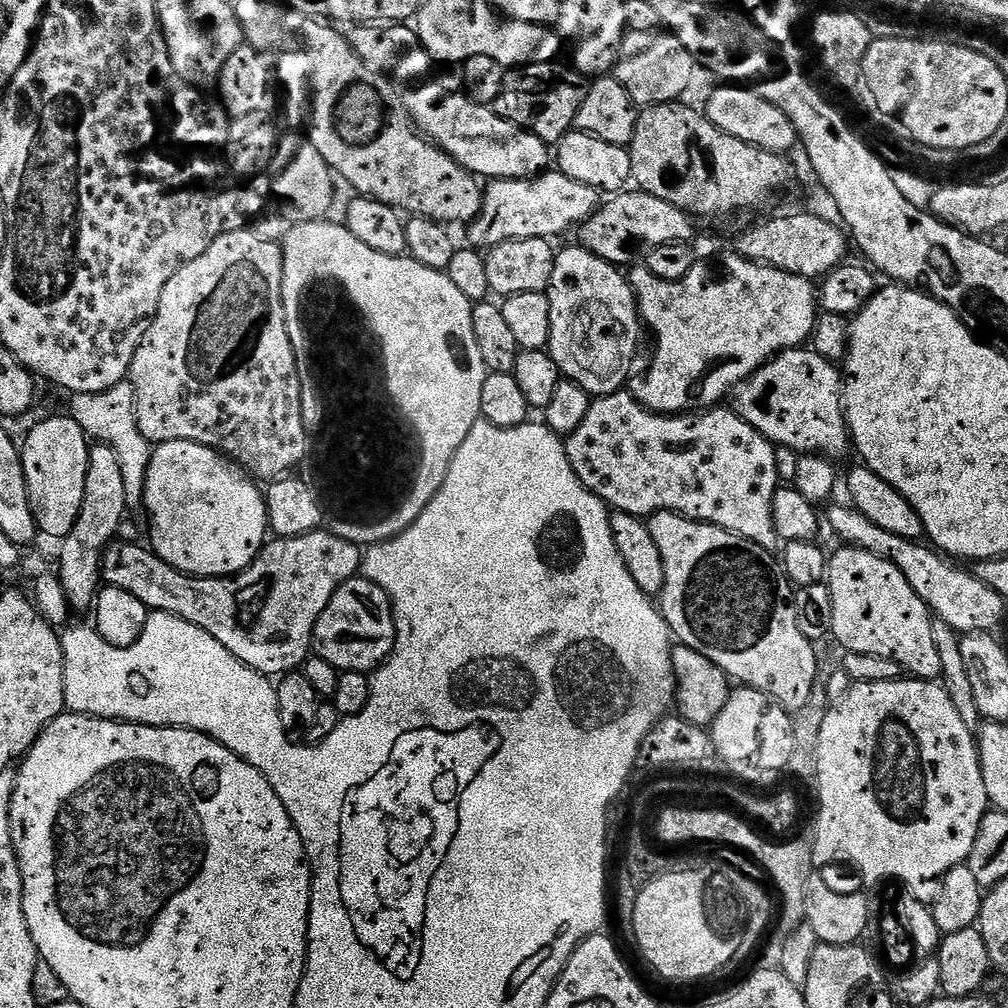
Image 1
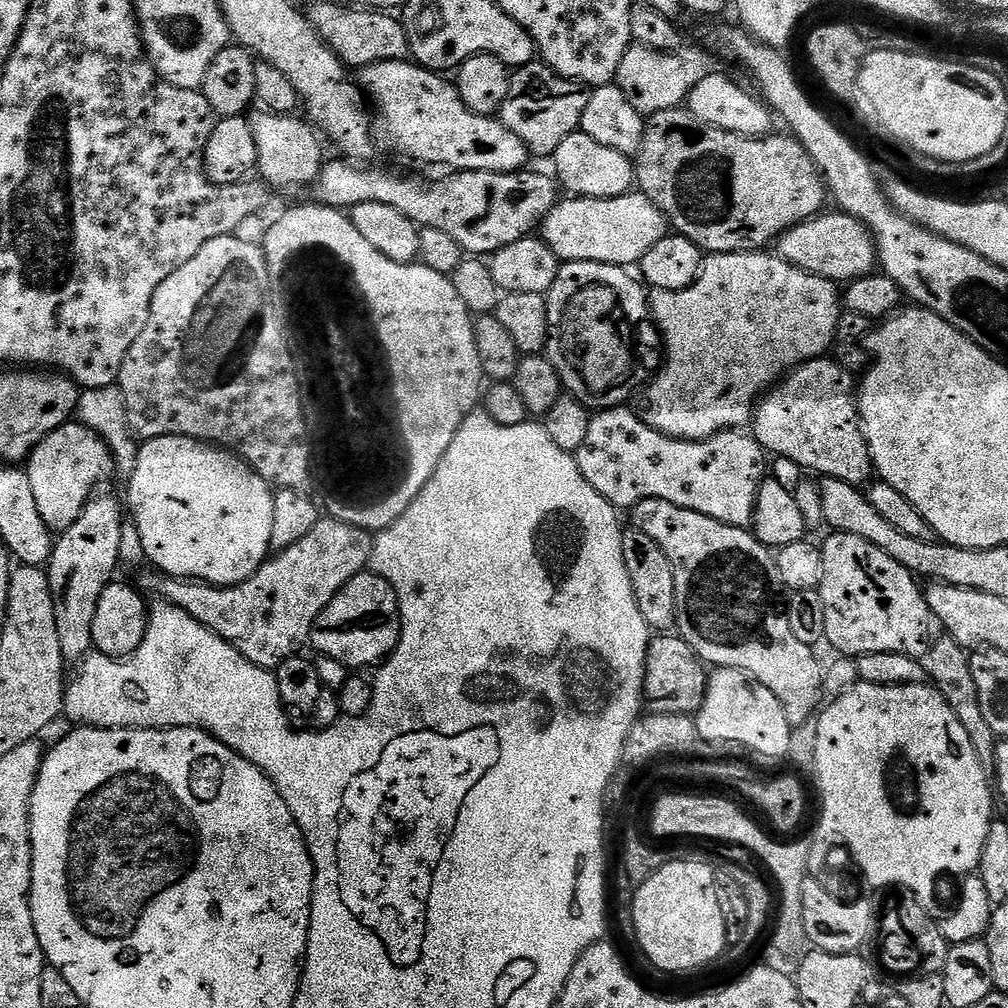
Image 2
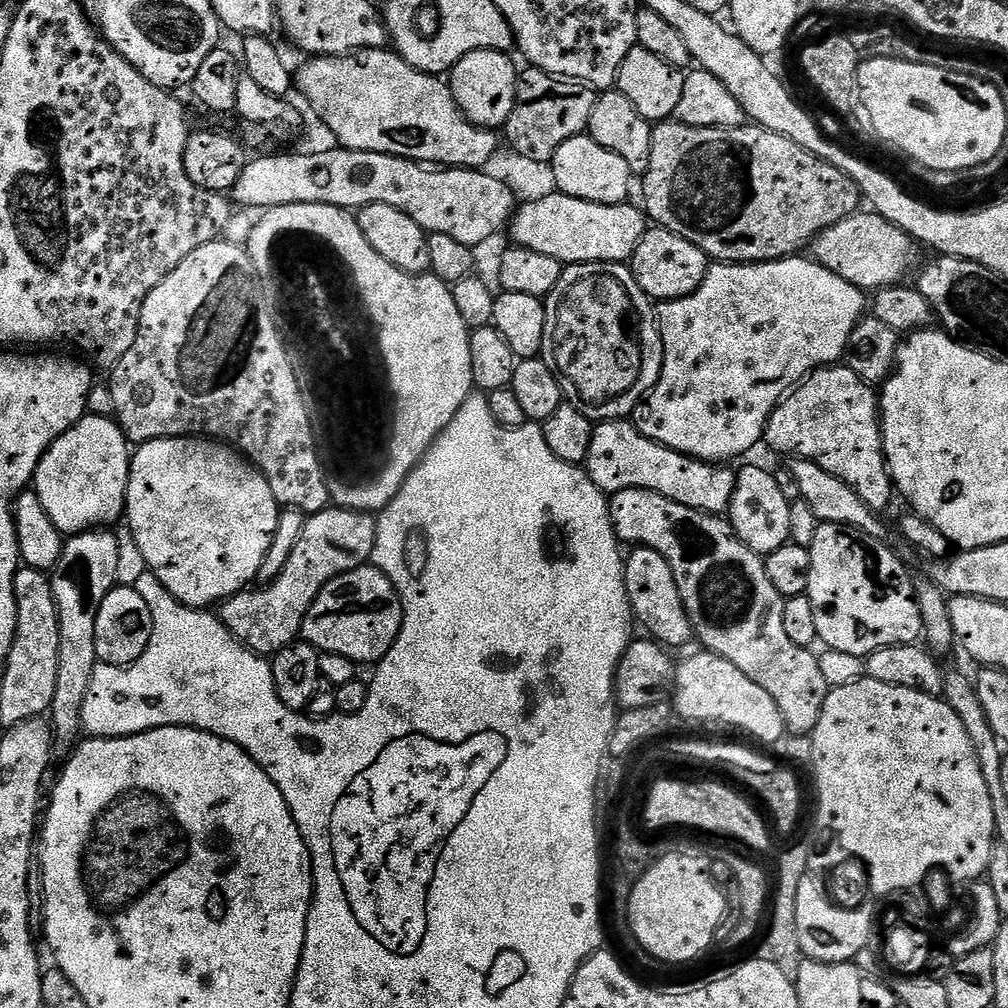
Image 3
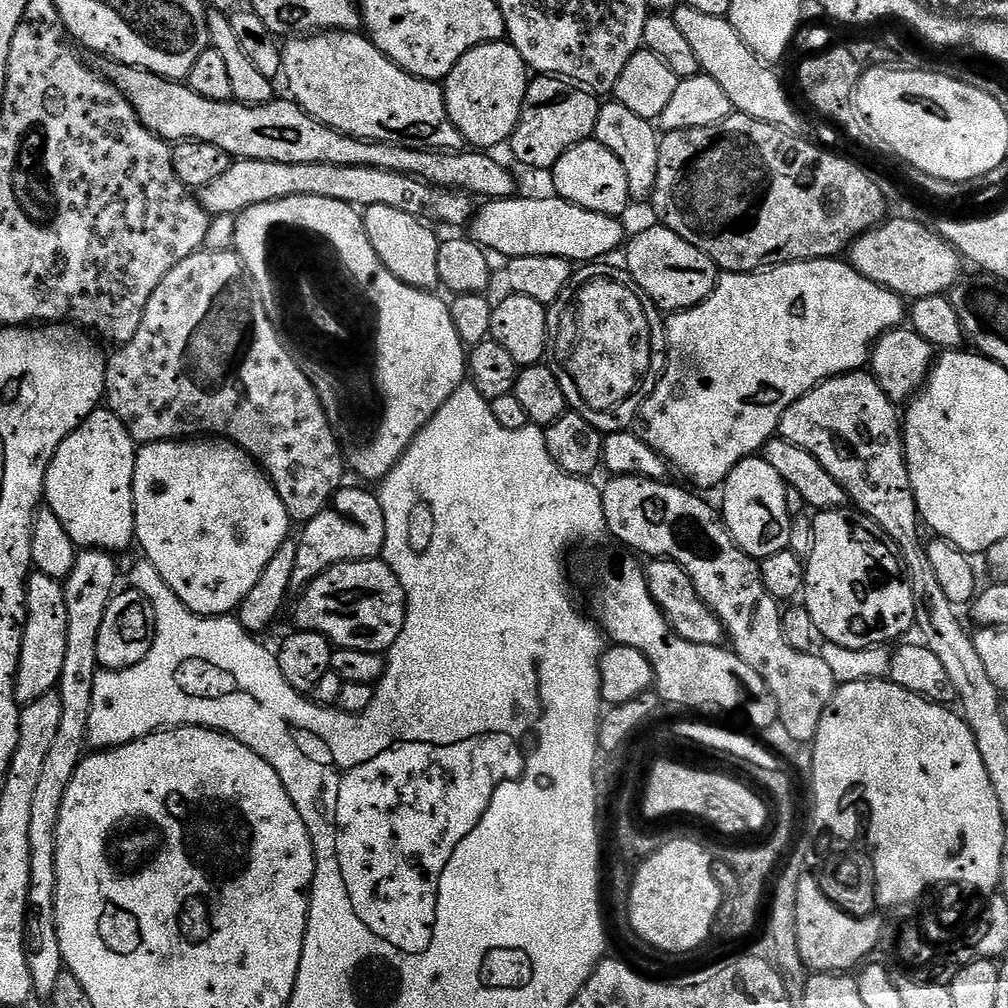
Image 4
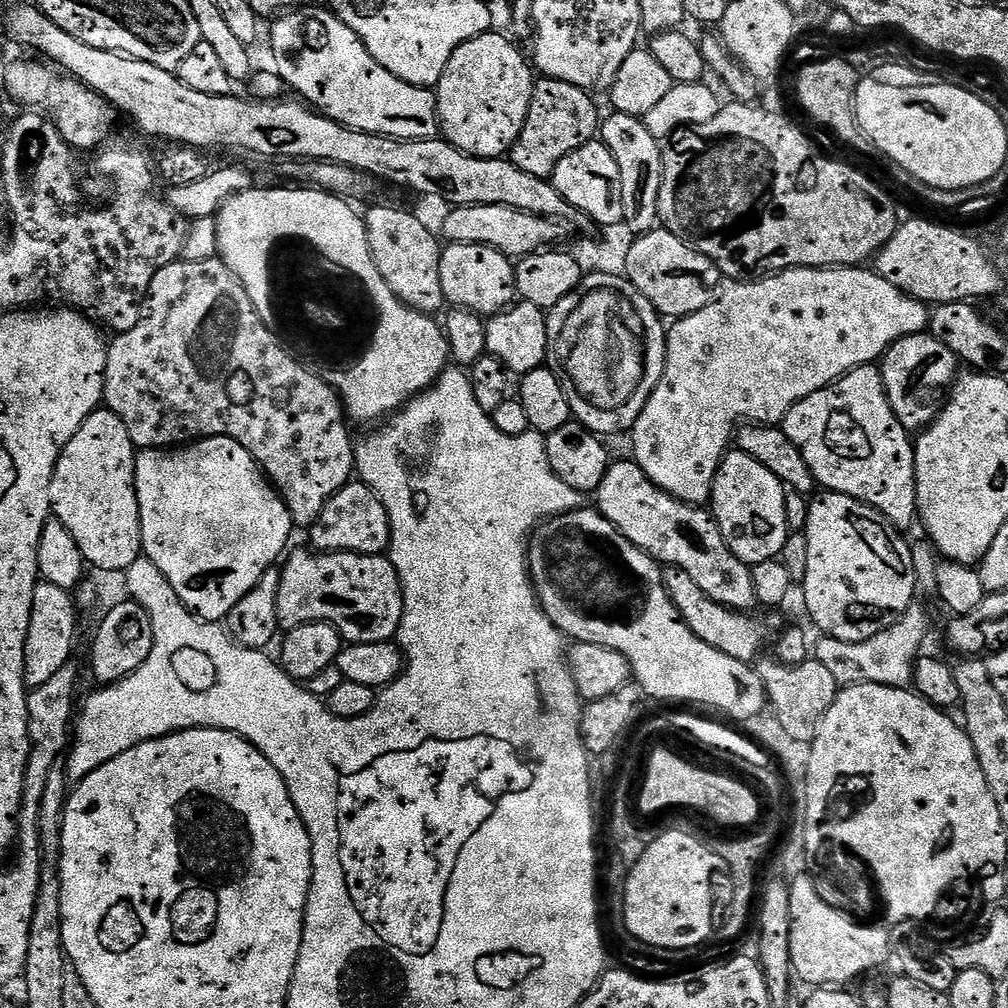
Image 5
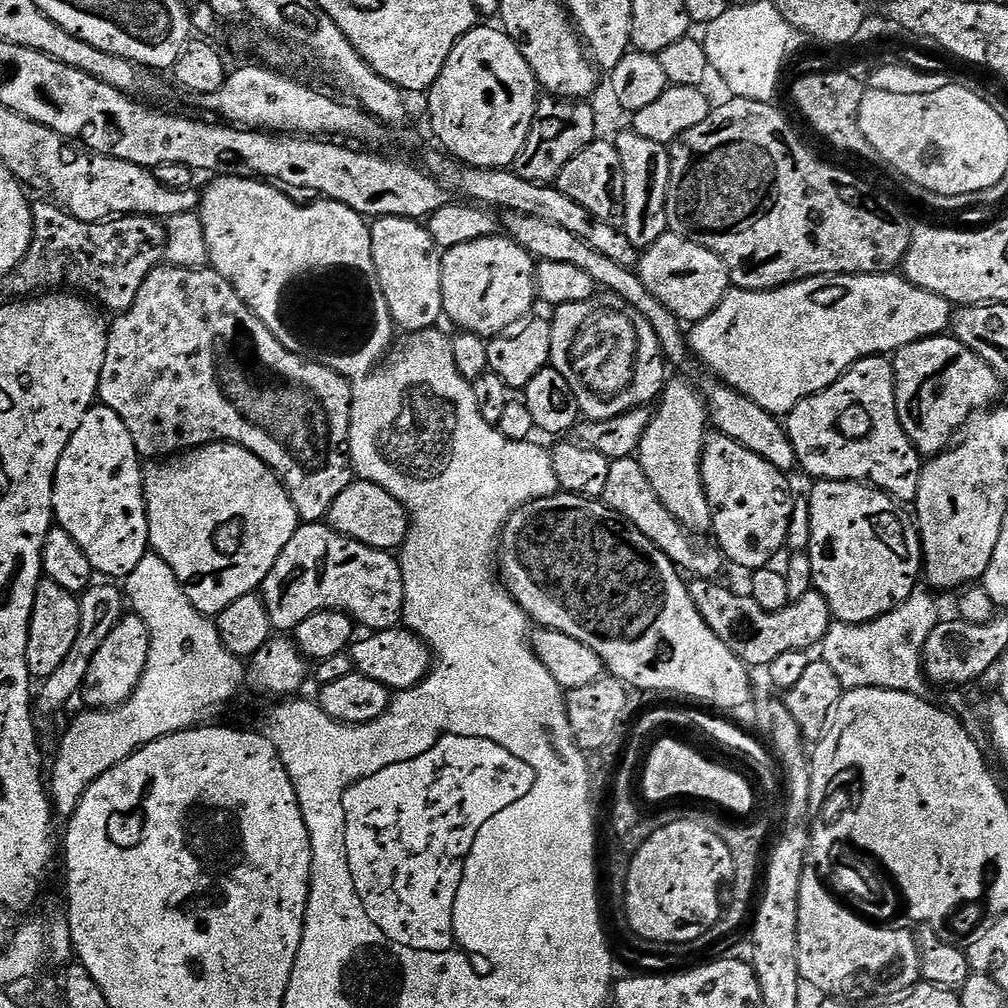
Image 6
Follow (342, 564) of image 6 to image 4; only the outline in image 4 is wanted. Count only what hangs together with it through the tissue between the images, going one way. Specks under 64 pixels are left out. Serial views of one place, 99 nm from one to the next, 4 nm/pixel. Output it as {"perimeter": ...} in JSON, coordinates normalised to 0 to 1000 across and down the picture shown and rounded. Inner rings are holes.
{"perimeter":[[[380,555],[331,560],[301,584],[294,599],[293,622],[319,629],[333,643],[384,648],[391,641],[403,613],[405,597],[397,574]]]}

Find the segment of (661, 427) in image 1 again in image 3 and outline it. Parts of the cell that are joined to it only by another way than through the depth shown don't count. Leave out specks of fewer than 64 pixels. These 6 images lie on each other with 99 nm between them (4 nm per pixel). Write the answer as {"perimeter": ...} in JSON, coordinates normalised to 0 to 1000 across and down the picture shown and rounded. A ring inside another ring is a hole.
{"perimeter":[[[626,416],[596,417],[588,424],[585,435],[585,450],[581,457],[583,473],[601,490],[617,486],[645,486],[685,502],[707,510],[718,510],[726,496],[730,481],[730,468],[714,458],[693,456],[665,446],[637,431]]]}

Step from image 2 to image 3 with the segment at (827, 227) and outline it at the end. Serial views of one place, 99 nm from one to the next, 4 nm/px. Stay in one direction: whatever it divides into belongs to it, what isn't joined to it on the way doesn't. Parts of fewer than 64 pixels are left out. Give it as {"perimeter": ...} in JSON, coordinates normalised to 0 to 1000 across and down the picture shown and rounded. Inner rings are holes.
{"perimeter":[[[854,208],[845,214],[835,216],[835,220],[815,228],[815,232],[812,232],[804,243],[805,257],[819,264],[819,268],[831,272],[831,276],[839,276],[839,280],[843,280],[848,286],[854,288],[886,286],[889,282],[898,281],[902,277],[900,274],[905,269],[906,273],[914,261],[912,249],[914,250],[914,247],[903,232],[899,232],[894,226],[887,224],[887,220],[879,220],[879,216],[875,216],[864,208]]]}

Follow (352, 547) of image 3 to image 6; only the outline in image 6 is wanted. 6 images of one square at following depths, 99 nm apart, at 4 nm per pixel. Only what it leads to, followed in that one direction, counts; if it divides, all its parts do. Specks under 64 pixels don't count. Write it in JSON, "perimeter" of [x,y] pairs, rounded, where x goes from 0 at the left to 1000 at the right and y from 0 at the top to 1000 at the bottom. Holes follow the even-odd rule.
{"perimeter":[[[356,474],[350,475],[349,480],[343,482],[343,486],[335,490],[335,494],[331,494],[323,513],[325,523],[335,530],[368,544],[382,546],[393,546],[400,540],[405,529],[405,517],[405,507],[401,505],[399,498],[395,498],[395,494],[391,494],[391,490],[379,486],[379,482],[371,478]]]}

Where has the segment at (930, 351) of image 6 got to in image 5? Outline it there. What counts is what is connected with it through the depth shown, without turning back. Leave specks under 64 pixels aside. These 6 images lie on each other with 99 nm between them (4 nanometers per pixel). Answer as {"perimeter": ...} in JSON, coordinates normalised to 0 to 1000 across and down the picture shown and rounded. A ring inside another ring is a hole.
{"perimeter":[[[920,328],[903,331],[887,339],[877,350],[871,364],[883,403],[902,431],[912,430],[933,412],[950,373],[950,358],[942,343],[931,339],[931,335]]]}

